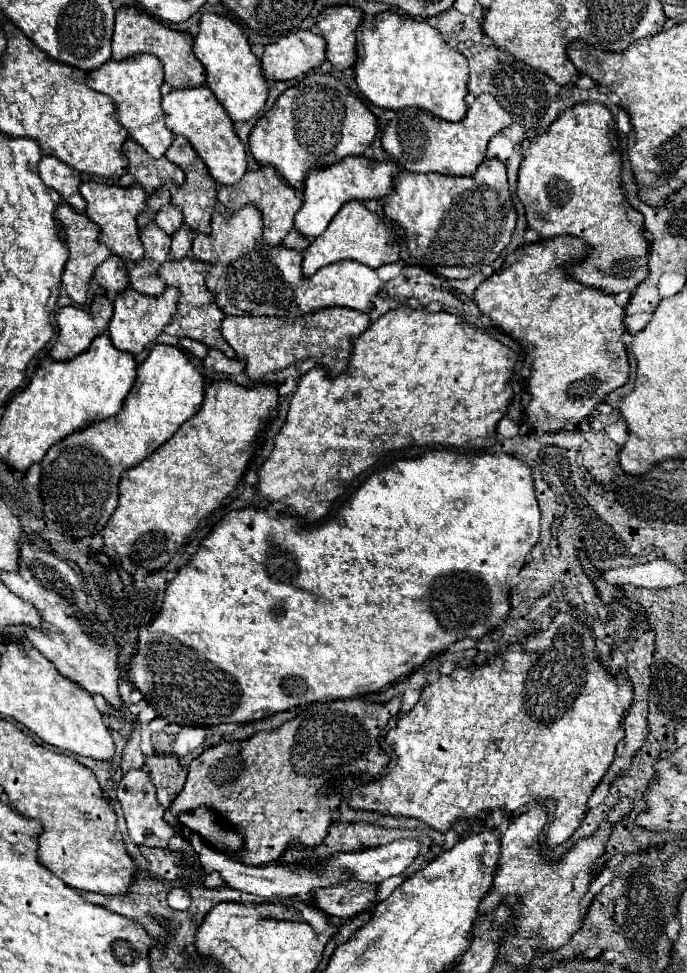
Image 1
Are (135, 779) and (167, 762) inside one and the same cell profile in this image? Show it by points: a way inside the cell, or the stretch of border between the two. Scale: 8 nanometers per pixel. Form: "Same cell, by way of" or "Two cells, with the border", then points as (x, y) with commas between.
Two cells, with the border (146, 769), (149, 773), (149, 776), (151, 777), (151, 780), (153, 781), (153, 784), (155, 785), (158, 803), (161, 804), (161, 806), (165, 809)

